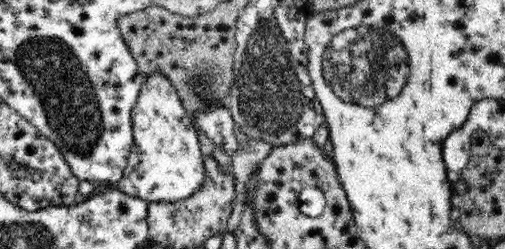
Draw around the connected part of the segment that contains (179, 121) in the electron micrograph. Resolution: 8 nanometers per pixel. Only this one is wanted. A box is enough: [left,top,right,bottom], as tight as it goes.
[116,71,205,202]

